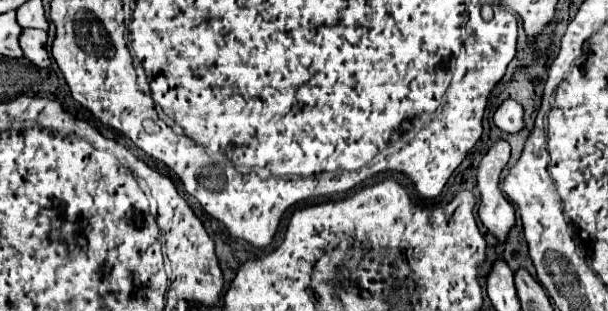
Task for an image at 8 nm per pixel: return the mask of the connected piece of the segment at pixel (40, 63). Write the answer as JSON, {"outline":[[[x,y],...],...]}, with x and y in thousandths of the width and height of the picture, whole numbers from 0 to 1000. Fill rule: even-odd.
{"outline":[[[38,96],[35,109],[35,154],[41,167],[41,186],[58,206],[61,219],[81,219],[84,186],[77,167],[77,103],[74,96]]]}

